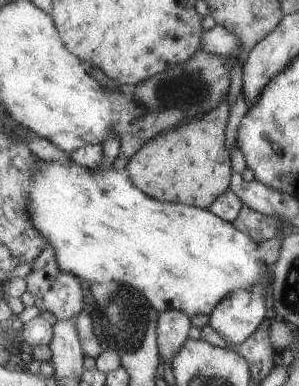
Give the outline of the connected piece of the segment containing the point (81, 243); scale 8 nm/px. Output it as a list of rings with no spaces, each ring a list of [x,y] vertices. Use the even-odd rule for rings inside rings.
[[[76,161],[40,162],[40,174],[36,178],[38,180],[34,180],[32,186],[30,186],[30,194],[28,194],[30,198],[26,200],[28,202],[28,208],[32,212],[32,220],[34,220],[36,228],[42,234],[48,236],[48,244],[56,250],[58,266],[62,266],[62,270],[66,270],[66,272],[72,272],[75,276],[90,281],[91,284],[94,282],[100,282],[100,284],[119,282],[120,284],[130,286],[130,288],[134,286],[140,292],[146,292],[146,302],[156,312],[162,313],[166,310],[178,310],[184,312],[188,317],[200,314],[209,316],[213,309],[217,307],[217,304],[222,299],[225,299],[230,292],[234,292],[234,290],[258,290],[258,292],[266,292],[266,289],[270,290],[271,274],[268,274],[268,265],[265,265],[262,255],[261,257],[259,256],[258,243],[250,240],[250,236],[246,236],[244,232],[240,232],[240,230],[234,228],[229,221],[224,221],[218,218],[218,216],[214,216],[207,209],[148,198],[136,185],[133,185],[129,173],[124,168],[118,169],[110,167],[106,168],[106,170],[89,170]]]

